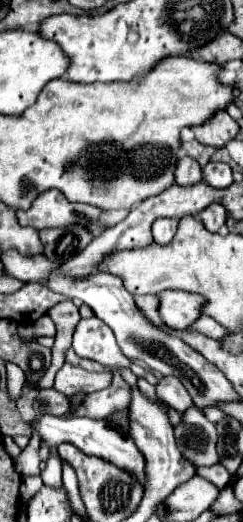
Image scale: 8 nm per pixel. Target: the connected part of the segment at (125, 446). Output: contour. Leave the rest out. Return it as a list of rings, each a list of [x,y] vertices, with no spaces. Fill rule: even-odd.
[[[41,416],[33,420],[33,430],[39,432],[41,436],[41,444],[45,444],[49,448],[49,452],[55,452],[59,444],[69,442],[73,446],[77,446],[79,450],[83,450],[85,454],[103,458],[115,466],[119,466],[121,470],[127,470],[127,474],[131,474],[139,484],[145,486],[147,482],[147,474],[145,474],[145,458],[143,454],[139,454],[139,448],[135,446],[131,434],[123,432],[121,428],[113,426],[107,420],[97,420],[97,418],[55,418],[55,416]]]

